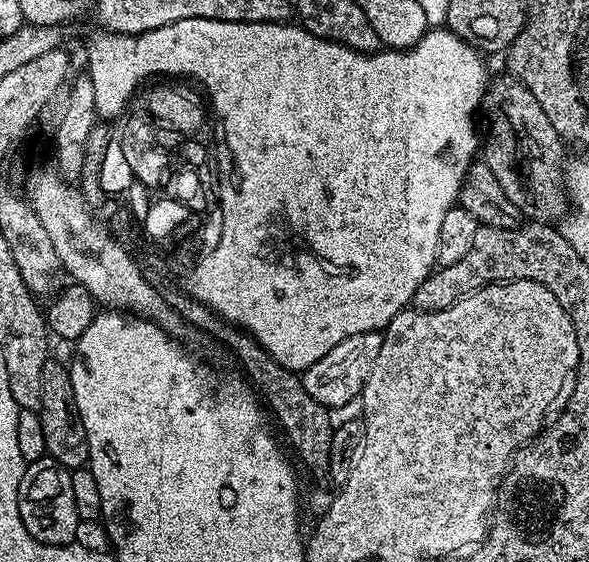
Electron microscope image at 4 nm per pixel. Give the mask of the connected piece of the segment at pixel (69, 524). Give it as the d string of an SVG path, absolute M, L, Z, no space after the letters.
M49 456L29 463L18 485L18 507L24 528L30 535L49 546L68 546L74 542L80 521L76 500L72 500L72 473Z

